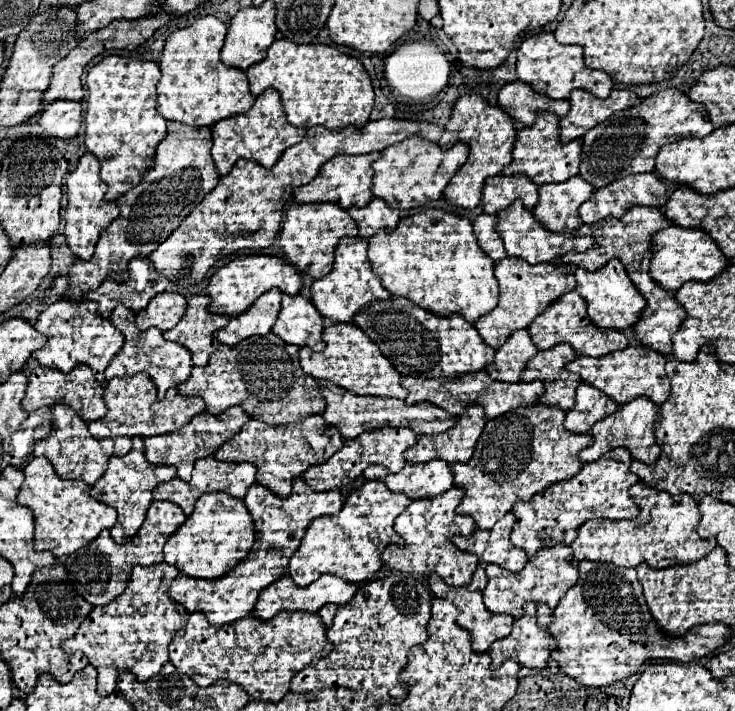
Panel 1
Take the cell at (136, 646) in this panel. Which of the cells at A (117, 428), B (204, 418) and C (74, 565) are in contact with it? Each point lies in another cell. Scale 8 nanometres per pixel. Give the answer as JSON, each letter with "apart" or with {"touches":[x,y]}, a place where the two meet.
{"A":"apart","B":"apart","C":{"touches":[128,582]}}

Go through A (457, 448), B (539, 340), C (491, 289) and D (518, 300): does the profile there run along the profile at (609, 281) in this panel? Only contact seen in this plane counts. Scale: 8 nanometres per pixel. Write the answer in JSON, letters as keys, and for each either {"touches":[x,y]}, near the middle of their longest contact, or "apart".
{"A":"apart","B":{"touches":[588,314]},"C":"apart","D":{"touches":[575,280]}}

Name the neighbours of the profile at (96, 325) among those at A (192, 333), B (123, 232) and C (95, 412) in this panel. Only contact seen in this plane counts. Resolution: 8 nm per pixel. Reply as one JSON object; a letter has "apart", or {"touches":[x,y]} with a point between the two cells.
{"A":"apart","B":{"touches":[72,300]},"C":{"touches":[72,370]}}

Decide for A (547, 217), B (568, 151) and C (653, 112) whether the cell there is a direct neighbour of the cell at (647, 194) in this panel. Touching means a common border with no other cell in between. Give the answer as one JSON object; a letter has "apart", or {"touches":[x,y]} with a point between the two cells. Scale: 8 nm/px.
{"A":{"touches":[584,201]},"B":"apart","C":{"touches":[624,177]}}

